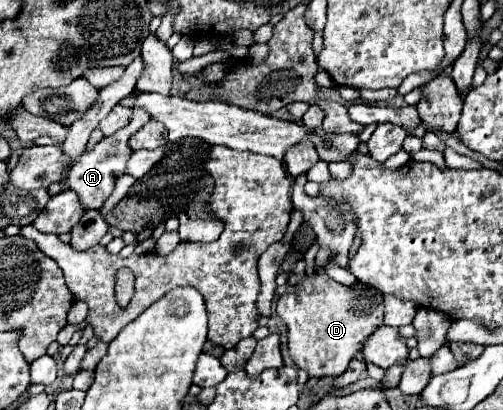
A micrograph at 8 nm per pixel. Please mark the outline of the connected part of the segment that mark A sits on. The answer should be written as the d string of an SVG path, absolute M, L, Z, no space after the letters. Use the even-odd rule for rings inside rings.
M133 107L131 121L129 121L127 127L123 127L121 131L117 131L117 133L113 133L113 135L109 135L109 137L103 137L103 139L93 147L93 151L85 151L85 153L79 157L79 161L71 167L71 171L69 171L69 189L73 189L73 191L79 195L79 199L83 201L83 207L85 207L85 209L99 209L101 203L111 195L113 183L115 183L115 179L117 179L119 175L125 173L125 163L127 163L127 159L129 159L129 155L131 155L131 149L129 149L129 145L127 145L129 137L131 137L139 127L143 127L149 119L151 119L151 115L149 115L145 109Z

